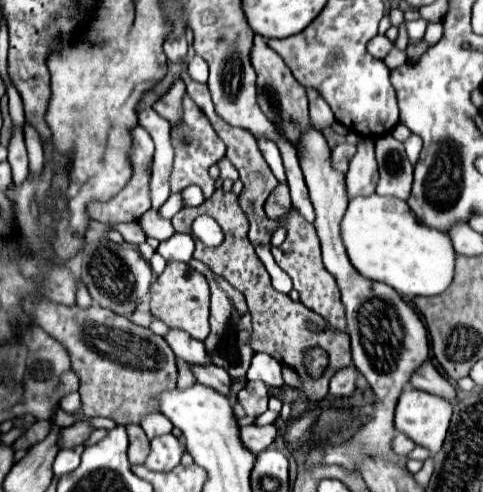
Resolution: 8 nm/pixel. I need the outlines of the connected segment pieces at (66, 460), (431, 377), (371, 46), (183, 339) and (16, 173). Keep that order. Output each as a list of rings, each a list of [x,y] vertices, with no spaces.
[[[84,445],[72,447],[72,449],[60,449],[56,461],[54,461],[54,475],[64,475],[74,471],[80,465],[80,455],[84,451]]]
[[[426,361],[420,369],[418,369],[418,375],[412,375],[410,383],[420,389],[420,391],[426,391],[426,393],[432,393],[432,395],[438,395],[446,401],[456,401],[456,389],[452,387],[452,383],[448,379],[444,379],[434,367],[430,361]]]
[[[376,35],[374,39],[368,41],[368,53],[376,59],[384,59],[390,49],[392,49],[392,43],[388,41],[386,35]]]
[[[170,329],[170,333],[166,335],[166,343],[172,347],[176,357],[182,357],[190,365],[212,365],[212,359],[206,353],[204,343],[188,337],[186,333]]]
[[[12,127],[12,137],[8,145],[8,163],[12,167],[12,179],[14,183],[22,183],[28,177],[28,155],[24,145],[24,133],[20,127]]]

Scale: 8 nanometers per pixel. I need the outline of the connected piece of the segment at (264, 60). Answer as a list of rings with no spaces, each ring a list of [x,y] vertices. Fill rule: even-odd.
[[[256,35],[254,41],[252,41],[252,49],[250,49],[250,61],[252,61],[252,67],[258,75],[258,105],[260,109],[266,113],[266,117],[270,121],[276,121],[282,129],[282,133],[294,141],[298,141],[300,133],[306,129],[306,127],[312,127],[310,121],[308,121],[308,97],[306,97],[306,87],[302,87],[290,73],[290,69],[284,65],[282,57],[268,49],[268,43],[266,43],[266,37],[262,35]]]

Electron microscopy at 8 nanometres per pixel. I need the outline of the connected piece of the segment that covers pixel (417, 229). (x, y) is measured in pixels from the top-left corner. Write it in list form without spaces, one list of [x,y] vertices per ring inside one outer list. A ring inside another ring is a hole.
[[[382,195],[352,199],[342,219],[342,237],[354,269],[366,279],[388,283],[400,295],[406,295],[410,299],[416,295],[438,295],[452,283],[456,253],[450,237],[438,229],[420,223],[406,201],[400,201],[396,197],[382,197]]]

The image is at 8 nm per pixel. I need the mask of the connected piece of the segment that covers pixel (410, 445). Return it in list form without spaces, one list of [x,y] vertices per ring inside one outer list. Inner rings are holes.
[[[396,433],[394,439],[392,439],[392,451],[394,451],[396,455],[406,455],[406,453],[410,453],[414,447],[416,447],[414,441],[408,439],[408,437],[402,435],[402,433]]]

